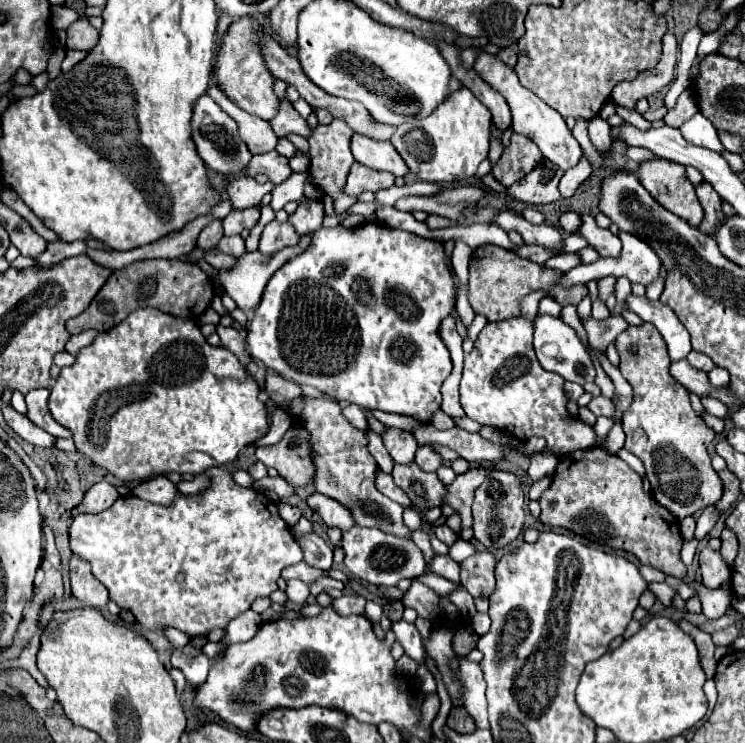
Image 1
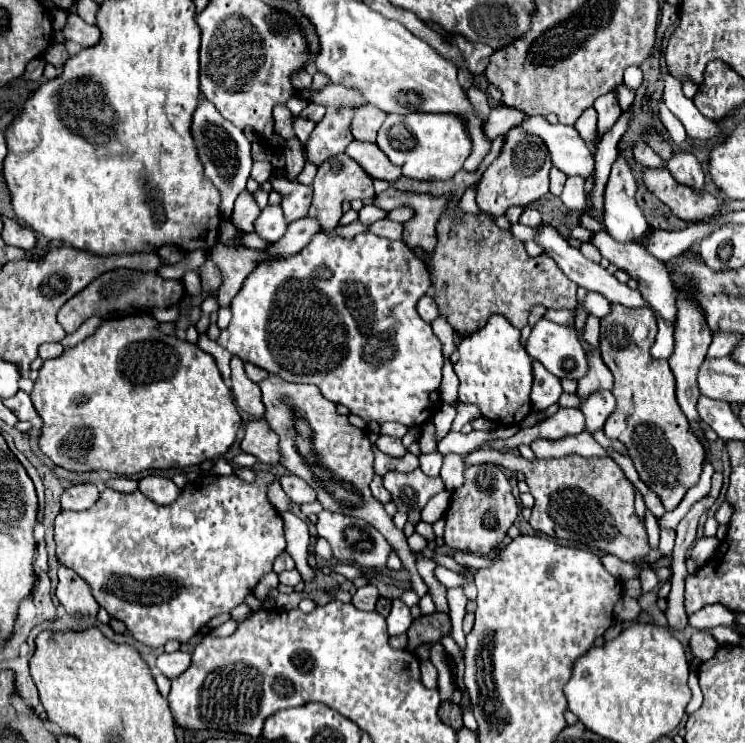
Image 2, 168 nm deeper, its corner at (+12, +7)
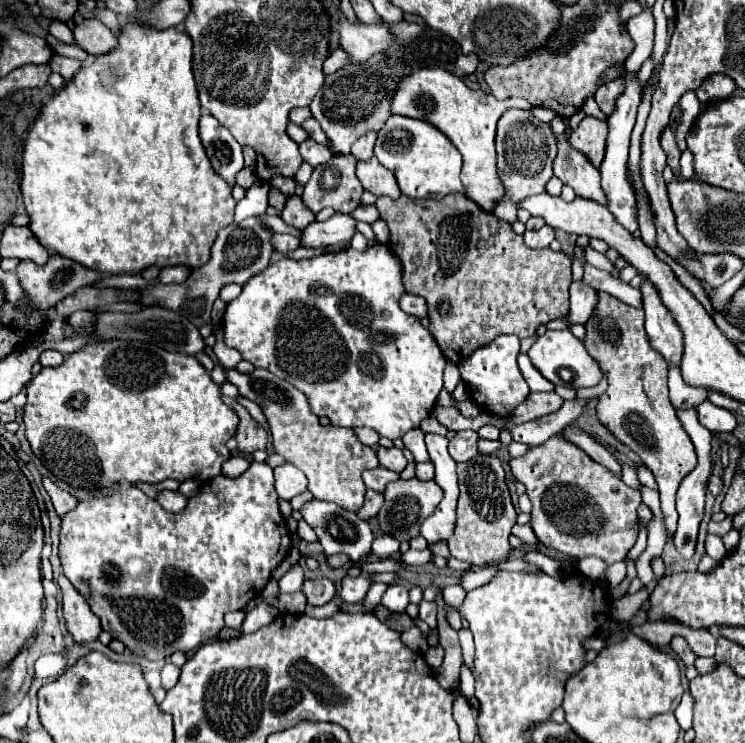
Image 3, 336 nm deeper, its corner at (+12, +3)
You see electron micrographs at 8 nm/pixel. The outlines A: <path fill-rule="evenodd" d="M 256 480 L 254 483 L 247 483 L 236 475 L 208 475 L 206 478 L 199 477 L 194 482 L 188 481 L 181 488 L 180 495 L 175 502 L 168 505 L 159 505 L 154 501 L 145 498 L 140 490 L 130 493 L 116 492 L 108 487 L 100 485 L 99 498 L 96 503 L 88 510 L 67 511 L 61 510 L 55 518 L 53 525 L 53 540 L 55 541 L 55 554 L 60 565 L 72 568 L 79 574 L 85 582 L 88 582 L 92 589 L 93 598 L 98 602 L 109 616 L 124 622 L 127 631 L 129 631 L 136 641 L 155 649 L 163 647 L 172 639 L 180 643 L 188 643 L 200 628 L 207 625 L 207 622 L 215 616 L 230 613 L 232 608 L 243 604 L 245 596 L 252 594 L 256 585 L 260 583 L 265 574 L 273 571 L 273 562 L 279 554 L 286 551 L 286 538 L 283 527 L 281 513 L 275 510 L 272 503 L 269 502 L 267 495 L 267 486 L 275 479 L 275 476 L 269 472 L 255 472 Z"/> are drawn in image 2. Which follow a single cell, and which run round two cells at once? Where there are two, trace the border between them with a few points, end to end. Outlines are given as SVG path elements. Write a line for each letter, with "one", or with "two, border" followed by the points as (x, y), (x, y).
A: one

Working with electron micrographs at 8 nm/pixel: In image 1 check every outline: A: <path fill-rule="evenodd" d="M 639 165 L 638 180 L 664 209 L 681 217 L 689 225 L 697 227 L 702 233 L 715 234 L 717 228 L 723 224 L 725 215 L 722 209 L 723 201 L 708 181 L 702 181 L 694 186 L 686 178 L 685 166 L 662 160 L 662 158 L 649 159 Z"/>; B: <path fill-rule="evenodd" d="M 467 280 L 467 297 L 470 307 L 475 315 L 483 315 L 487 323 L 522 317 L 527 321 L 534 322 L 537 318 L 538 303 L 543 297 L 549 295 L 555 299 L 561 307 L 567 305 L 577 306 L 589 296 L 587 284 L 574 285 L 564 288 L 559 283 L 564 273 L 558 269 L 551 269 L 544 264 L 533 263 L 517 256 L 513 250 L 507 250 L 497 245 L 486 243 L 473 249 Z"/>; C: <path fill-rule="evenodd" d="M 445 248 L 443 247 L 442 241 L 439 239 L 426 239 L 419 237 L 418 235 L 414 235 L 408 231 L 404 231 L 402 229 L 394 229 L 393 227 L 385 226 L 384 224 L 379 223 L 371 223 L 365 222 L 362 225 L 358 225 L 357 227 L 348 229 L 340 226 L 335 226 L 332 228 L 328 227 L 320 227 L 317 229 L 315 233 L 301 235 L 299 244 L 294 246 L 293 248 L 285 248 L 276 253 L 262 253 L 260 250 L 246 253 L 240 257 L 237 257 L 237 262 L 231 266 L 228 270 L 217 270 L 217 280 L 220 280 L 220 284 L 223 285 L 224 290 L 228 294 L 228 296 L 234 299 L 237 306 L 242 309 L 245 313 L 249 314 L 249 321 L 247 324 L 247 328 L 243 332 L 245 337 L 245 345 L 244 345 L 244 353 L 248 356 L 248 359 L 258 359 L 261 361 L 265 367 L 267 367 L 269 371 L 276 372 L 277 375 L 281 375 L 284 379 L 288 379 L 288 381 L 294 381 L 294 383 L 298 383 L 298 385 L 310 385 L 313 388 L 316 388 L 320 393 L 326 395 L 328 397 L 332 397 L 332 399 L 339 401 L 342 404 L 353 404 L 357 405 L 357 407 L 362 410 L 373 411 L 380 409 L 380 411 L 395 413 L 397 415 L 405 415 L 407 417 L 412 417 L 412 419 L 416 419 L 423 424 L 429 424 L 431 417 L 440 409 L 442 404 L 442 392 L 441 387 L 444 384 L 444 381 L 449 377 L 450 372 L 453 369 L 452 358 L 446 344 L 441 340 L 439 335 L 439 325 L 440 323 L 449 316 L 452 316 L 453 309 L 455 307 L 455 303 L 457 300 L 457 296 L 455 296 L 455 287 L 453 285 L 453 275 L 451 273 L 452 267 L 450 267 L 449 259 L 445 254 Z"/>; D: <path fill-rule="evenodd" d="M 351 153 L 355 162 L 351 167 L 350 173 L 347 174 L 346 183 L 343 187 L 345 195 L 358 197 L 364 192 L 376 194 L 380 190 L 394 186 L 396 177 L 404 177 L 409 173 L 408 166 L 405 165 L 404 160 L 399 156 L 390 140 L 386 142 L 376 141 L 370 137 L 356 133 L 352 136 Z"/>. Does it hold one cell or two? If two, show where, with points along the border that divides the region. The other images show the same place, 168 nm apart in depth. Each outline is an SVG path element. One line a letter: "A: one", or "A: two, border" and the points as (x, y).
A: two, border (694, 186), (695, 195), (703, 211), (703, 218), (697, 227)
B: two, border (547, 294), (543, 290), (529, 292), (519, 301), (519, 315)
C: two, border (311, 234), (308, 247), (288, 260), (270, 277), (263, 289), (262, 298), (248, 313)
D: two, border (355, 162), (361, 162), (369, 168), (390, 172), (395, 177)

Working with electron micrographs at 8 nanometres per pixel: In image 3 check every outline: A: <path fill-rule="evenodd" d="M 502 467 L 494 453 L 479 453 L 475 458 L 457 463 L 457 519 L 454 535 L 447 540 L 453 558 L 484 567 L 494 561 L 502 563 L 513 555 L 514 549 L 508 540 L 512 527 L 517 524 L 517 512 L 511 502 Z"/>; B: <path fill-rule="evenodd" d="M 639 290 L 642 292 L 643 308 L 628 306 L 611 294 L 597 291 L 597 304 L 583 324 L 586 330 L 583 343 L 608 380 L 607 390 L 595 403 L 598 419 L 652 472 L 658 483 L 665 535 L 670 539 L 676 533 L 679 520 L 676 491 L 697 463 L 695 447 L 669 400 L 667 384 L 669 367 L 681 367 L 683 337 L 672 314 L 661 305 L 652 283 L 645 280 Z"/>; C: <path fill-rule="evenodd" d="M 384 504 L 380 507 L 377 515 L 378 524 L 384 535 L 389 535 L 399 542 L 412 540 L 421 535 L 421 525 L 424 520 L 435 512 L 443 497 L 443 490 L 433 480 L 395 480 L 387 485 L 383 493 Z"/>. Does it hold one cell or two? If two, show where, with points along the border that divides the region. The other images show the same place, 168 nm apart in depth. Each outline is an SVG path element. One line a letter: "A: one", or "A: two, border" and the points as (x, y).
A: one
B: two, border (643, 308), (644, 329), (649, 344), (669, 366)
C: one

